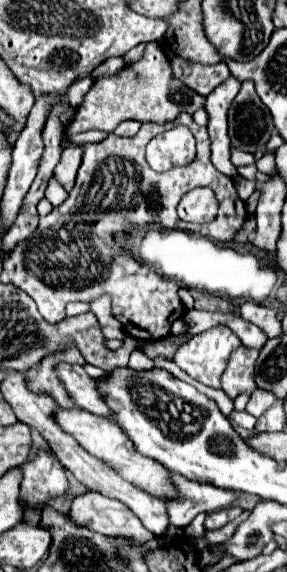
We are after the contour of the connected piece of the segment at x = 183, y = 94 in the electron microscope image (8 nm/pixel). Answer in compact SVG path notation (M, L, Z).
M158 42L147 43L145 54L137 64L129 64L121 74L113 78L101 78L85 94L81 106L77 106L71 124L67 124L65 134L79 134L87 130L115 130L123 120L139 122L167 122L177 118L179 112L193 114L203 108L205 98L189 88L183 88L179 80L173 78L167 56Z

